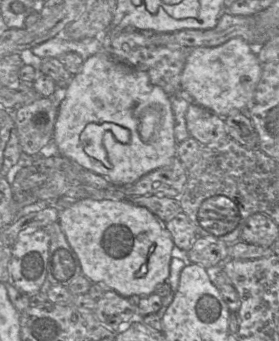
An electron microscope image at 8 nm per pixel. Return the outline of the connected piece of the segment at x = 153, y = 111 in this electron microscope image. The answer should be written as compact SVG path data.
M105 52L83 60L80 71L65 88L54 122L52 148L83 168L115 184L132 184L147 173L169 165L176 157L175 117L170 96L153 84L149 75L124 64Z

